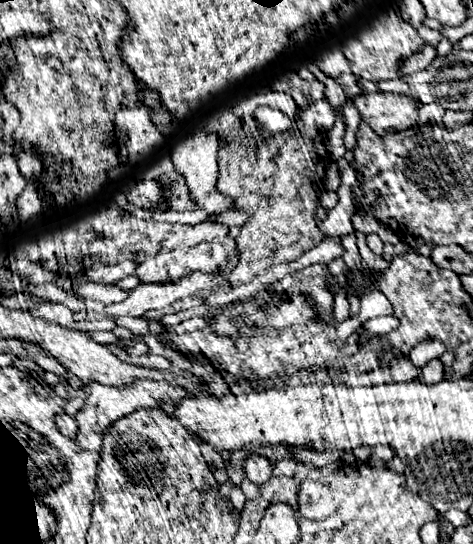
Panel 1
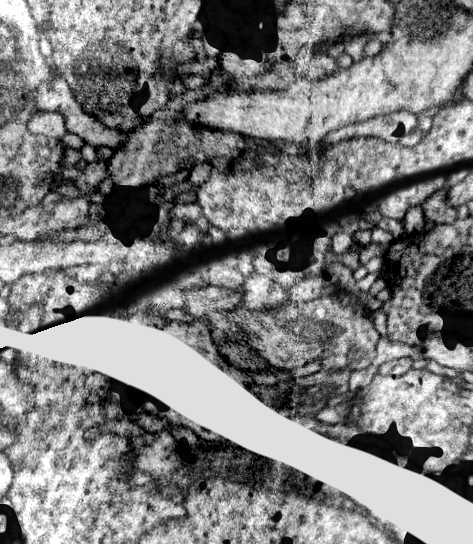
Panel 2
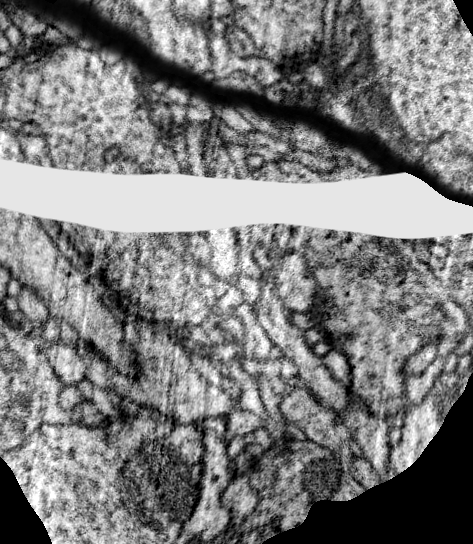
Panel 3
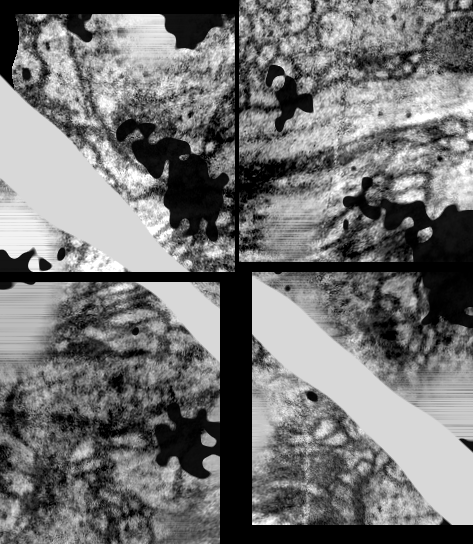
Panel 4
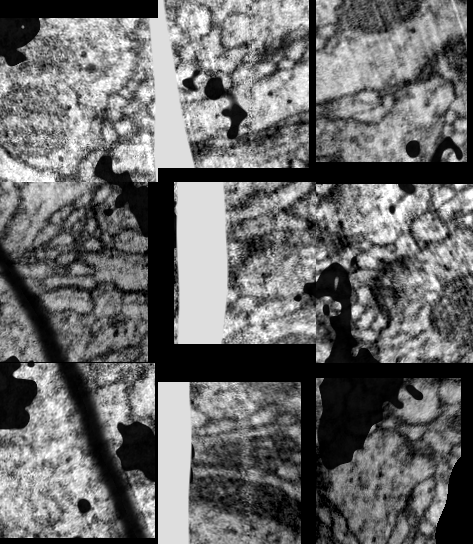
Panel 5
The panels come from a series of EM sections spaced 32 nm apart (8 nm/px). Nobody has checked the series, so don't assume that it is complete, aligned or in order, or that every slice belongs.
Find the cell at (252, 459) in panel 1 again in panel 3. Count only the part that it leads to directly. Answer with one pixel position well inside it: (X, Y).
(65, 359)

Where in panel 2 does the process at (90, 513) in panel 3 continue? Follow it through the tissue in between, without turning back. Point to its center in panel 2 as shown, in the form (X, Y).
(116, 0)

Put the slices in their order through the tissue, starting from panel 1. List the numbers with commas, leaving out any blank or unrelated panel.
1, 4, 5, 2, 3

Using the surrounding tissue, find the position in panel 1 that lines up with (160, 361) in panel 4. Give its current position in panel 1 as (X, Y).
(138, 252)

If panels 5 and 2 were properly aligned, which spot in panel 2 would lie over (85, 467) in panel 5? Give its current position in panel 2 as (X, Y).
(108, 490)

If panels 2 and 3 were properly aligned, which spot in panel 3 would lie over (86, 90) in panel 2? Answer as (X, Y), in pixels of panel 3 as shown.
(180, 500)

